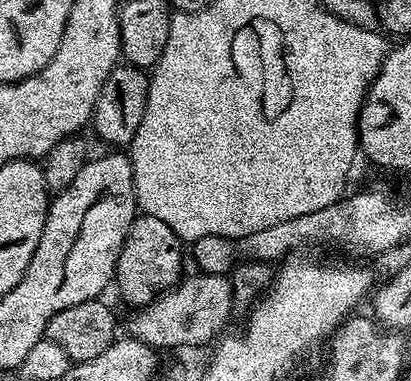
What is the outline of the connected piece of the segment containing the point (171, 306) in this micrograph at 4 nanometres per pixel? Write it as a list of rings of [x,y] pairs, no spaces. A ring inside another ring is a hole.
[[[201,272],[194,276],[184,276],[178,285],[160,293],[148,305],[138,306],[127,321],[127,329],[131,332],[128,334],[157,351],[179,349],[182,345],[210,346],[228,328],[227,320],[233,317],[235,296],[231,290],[231,278]]]

